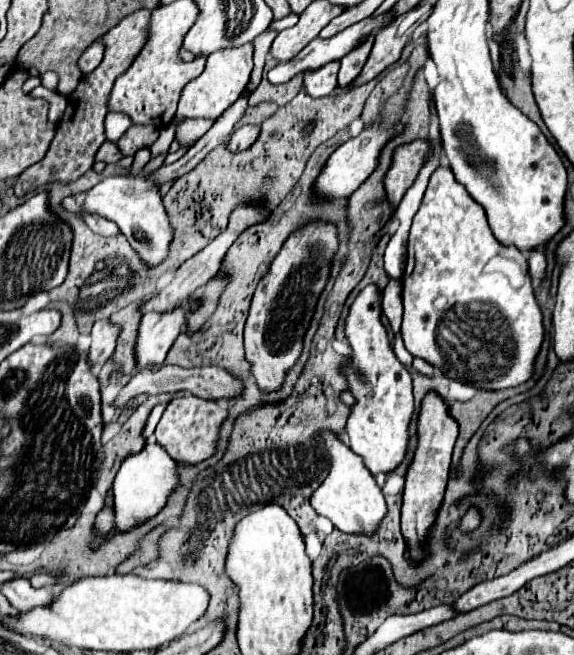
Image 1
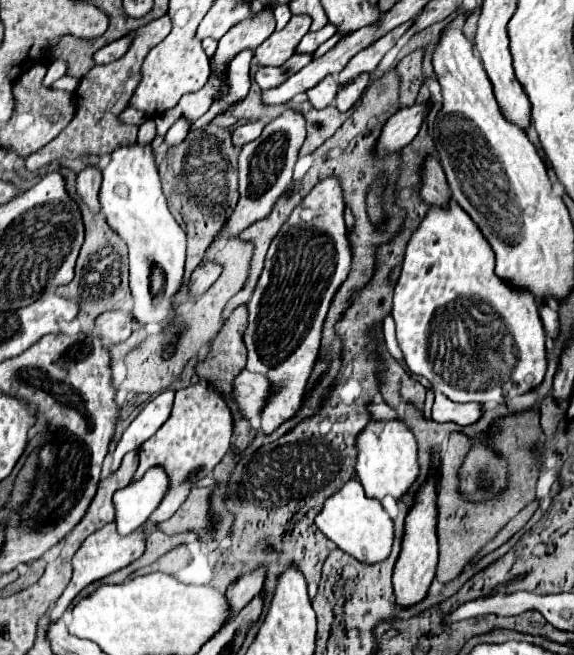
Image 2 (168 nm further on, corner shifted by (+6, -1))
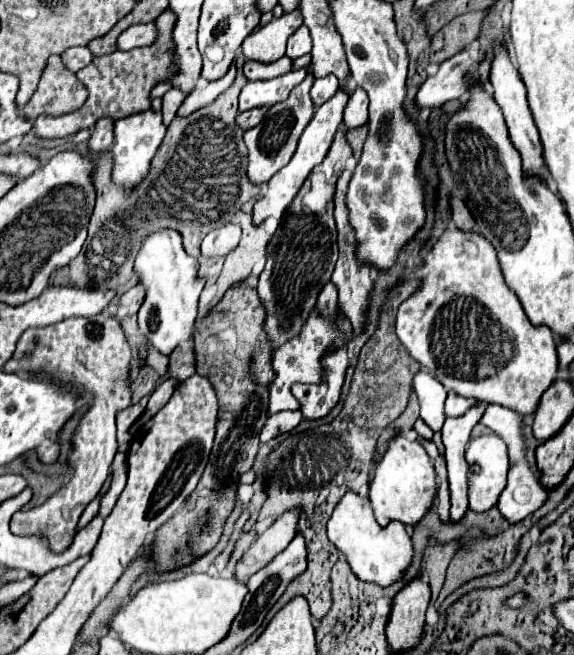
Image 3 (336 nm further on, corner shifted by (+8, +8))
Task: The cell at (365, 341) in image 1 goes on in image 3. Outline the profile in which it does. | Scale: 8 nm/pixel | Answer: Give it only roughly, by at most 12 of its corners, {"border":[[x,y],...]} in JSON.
{"border":[[387,440],[369,482],[381,526],[417,524],[437,474],[419,442]]}

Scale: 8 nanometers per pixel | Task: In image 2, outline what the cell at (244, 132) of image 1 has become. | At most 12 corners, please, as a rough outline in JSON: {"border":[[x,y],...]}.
{"border":[[263,121],[245,123],[233,131],[233,143],[245,143],[261,135]]}

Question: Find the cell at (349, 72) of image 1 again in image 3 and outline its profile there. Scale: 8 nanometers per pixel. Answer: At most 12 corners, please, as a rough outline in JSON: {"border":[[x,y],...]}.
{"border":[[355,88],[345,106],[347,128],[367,122],[367,92]]}

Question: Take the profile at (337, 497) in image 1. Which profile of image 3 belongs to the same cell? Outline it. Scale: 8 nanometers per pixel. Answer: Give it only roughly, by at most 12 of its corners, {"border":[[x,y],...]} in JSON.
{"border":[[347,490],[327,536],[361,580],[389,586],[413,556],[401,522],[379,526]]}

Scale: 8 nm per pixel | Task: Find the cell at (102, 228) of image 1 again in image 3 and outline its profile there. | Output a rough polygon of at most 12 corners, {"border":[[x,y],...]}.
{"border":[[99,120],[89,138],[89,152],[109,152],[111,120]]}

